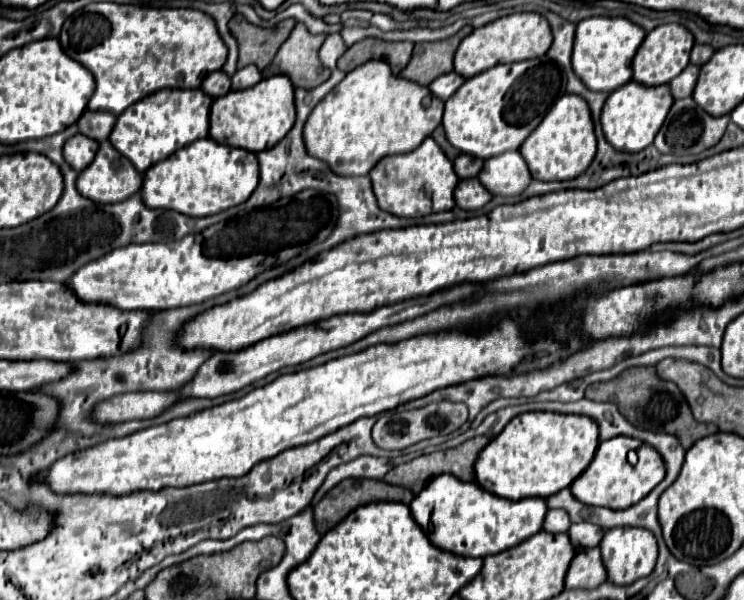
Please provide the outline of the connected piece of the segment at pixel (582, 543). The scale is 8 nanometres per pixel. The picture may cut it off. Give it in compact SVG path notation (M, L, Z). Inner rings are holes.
M576 523L570 527L568 535L576 549L582 549L582 547L590 549L590 547L600 545L600 537L604 535L604 529L600 529L598 525L592 525L592 523Z

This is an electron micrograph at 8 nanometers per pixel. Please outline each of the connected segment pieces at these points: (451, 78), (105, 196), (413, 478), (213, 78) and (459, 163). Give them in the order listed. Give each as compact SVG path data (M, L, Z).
M448 73L448 75L440 75L440 79L436 79L434 83L430 83L428 87L436 93L438 99L446 101L450 95L454 95L458 91L458 87L464 83L464 77L458 73Z
M102 141L96 153L96 159L88 165L88 169L80 173L76 185L78 185L78 191L92 201L118 203L142 189L142 175L136 173L136 169L132 169L132 163L122 153L116 153L116 149L112 149L110 141Z
M480 435L480 437L468 439L466 443L454 447L454 449L438 451L438 453L432 453L432 455L416 457L414 461L396 465L396 467L392 469L392 473L388 473L388 475L384 477L384 481L392 483L392 485L408 487L408 489L412 489L414 493L420 493L420 489L424 489L424 485L428 485L428 481L432 481L434 477L438 477L438 475L442 475L442 473L456 475L456 477L462 479L462 481L474 481L474 477L476 477L476 473L474 473L474 463L476 463L476 459L478 459L478 453L490 443L490 439L492 439L490 435Z
M224 71L210 73L202 83L202 91L208 93L210 97L222 97L230 91L230 87L232 87L232 81Z
M458 155L454 159L454 169L456 173L460 175L460 179L466 179L466 177L476 177L482 169L484 161L478 159L478 157L472 157L472 155Z

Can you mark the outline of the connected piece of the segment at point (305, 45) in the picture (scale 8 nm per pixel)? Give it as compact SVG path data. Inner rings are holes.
M296 23L294 31L278 49L270 67L264 69L264 77L286 73L292 79L294 87L318 87L330 77L330 69L324 69L318 57L324 39L324 33L312 35L304 23Z

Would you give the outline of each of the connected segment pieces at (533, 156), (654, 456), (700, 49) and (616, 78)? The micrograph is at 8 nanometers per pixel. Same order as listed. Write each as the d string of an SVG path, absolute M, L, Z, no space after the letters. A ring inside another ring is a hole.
M566 93L542 119L536 131L528 135L520 153L526 159L532 177L540 181L564 181L584 173L596 155L596 135L588 103L582 97Z
M614 437L598 445L590 467L570 485L570 491L578 501L586 505L628 509L628 505L636 505L636 501L642 501L664 477L664 457L660 457L660 453L656 453L652 445L632 437ZM630 453L634 453L634 461L630 461Z
M694 45L692 55L690 55L690 63L700 67L700 65L704 65L712 57L712 53L714 53L712 45Z
M588 17L576 27L572 69L588 89L612 93L632 79L632 57L644 37L646 31L626 17Z

